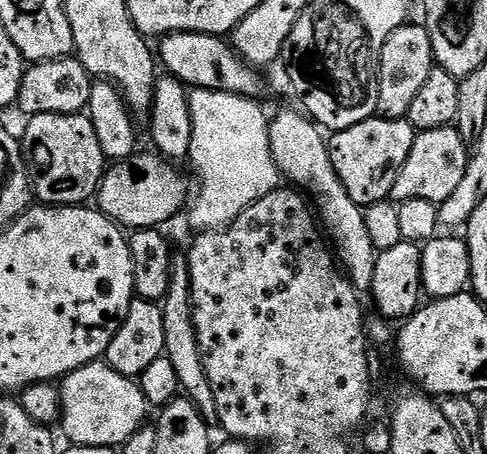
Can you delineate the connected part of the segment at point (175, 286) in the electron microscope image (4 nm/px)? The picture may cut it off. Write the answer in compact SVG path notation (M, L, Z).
M173 253L170 288L164 297L162 309L164 312L162 324L165 325L166 330L164 353L170 360L170 364L174 364L174 372L178 376L178 384L183 397L195 404L204 422L215 423L218 419L216 397L214 396L214 388L206 376L206 368L202 364L200 349L196 340L196 329L192 320L192 285L188 271L188 259L183 253Z

